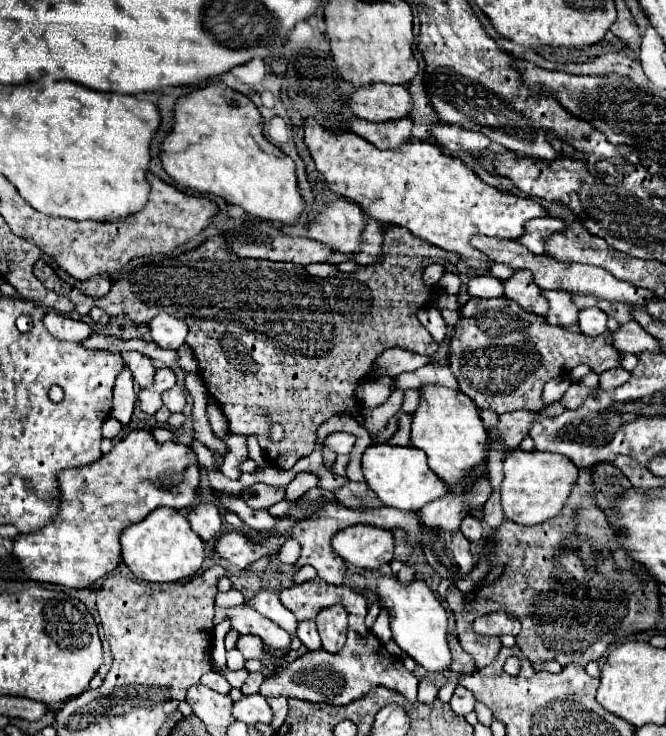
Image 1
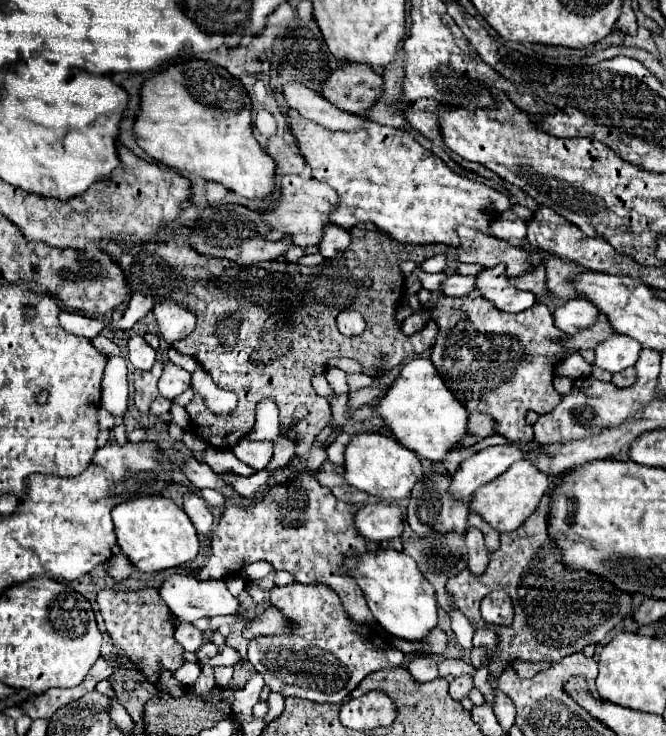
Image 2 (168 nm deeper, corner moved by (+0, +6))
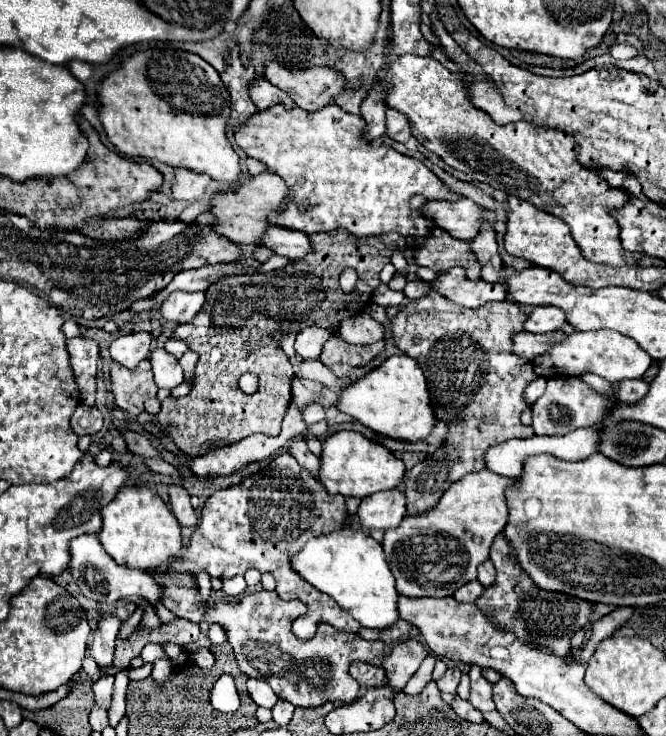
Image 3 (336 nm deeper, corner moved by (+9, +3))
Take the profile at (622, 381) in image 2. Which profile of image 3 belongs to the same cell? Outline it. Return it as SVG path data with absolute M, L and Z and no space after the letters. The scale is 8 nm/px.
M625 379L617 387L619 401L623 403L639 403L639 399L647 395L647 391L649 391L649 385L643 379Z

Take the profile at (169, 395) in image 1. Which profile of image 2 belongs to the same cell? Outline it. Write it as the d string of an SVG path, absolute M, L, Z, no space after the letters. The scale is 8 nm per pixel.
M166 364L164 372L158 380L160 396L164 396L168 400L174 400L178 394L182 394L188 388L190 388L190 374L176 364Z

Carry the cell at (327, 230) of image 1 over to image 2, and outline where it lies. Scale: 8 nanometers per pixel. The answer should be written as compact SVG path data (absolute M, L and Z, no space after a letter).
M284 176L280 184L280 204L264 212L264 220L272 226L272 232L266 236L266 240L280 240L282 236L288 236L296 246L318 246L324 236L324 228L330 226L332 210L340 206L340 198L328 184L322 184L314 178L304 180L300 176Z

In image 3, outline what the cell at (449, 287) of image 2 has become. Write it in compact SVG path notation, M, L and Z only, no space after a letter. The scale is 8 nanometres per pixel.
M413 279L413 281L409 281L409 283L405 285L403 295L405 295L405 297L409 297L409 299L417 299L417 297L421 297L421 295L429 293L429 291L431 291L431 283L425 283L425 281Z

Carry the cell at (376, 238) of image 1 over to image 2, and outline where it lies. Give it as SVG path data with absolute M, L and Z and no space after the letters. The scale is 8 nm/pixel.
M332 224L324 232L324 238L320 242L320 254L326 258L334 258L334 256L346 252L348 244L352 244L352 236L348 236L348 230Z

